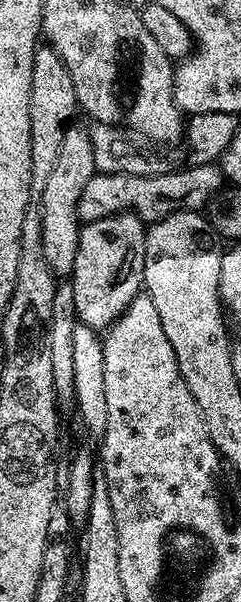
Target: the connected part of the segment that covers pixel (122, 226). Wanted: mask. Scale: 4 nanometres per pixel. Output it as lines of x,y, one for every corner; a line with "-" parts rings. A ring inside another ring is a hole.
133,211
112,213
110,217
101,217
98,221
91,221
80,226
75,261
71,268
73,307
80,324
89,325
98,331
104,330
112,324
114,318
121,316
126,306
142,292
145,280
146,232
146,222

